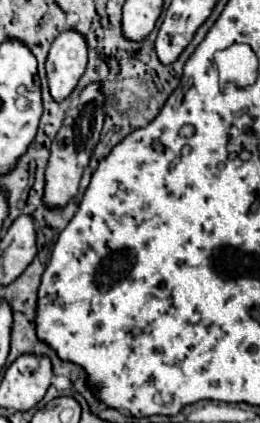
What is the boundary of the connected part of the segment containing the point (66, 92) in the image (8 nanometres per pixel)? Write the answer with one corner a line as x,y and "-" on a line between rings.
74,30
62,32
54,40
46,58
48,86
54,100
66,100
72,94
86,70
86,64
88,56
84,38

